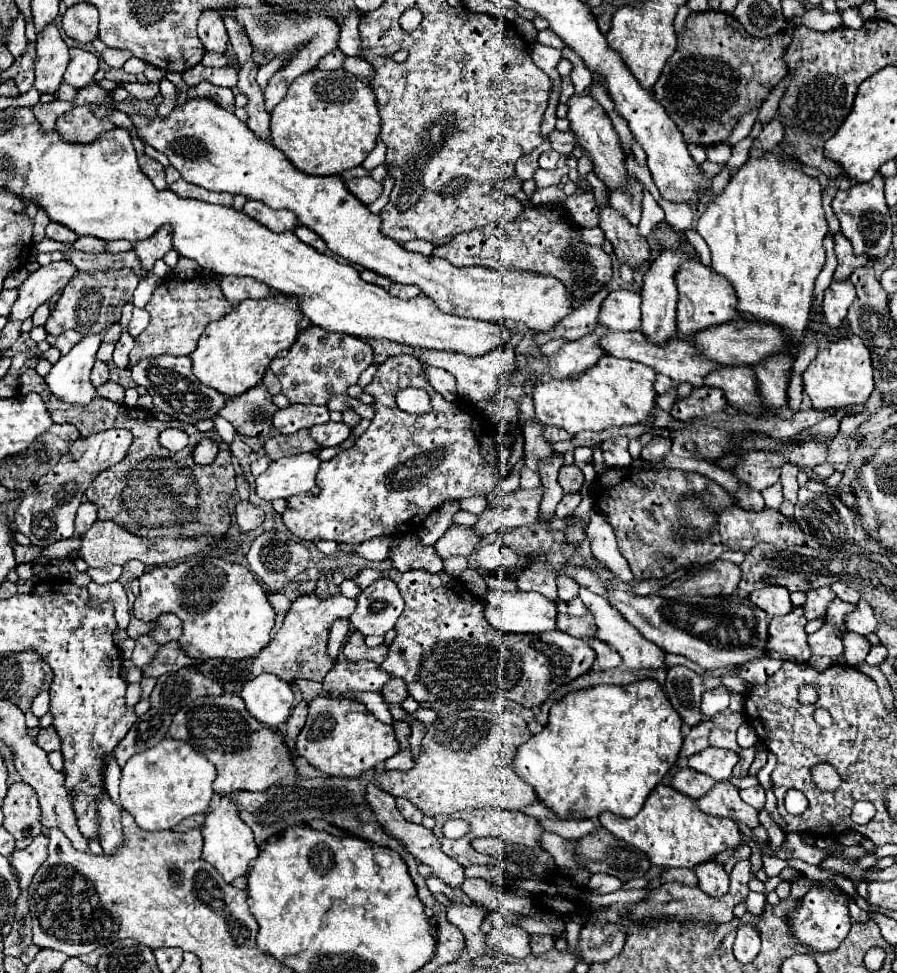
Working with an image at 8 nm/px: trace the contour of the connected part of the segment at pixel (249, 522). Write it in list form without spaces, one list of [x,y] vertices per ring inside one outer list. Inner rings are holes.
[[[238,501],[234,507],[234,515],[242,531],[256,529],[264,521],[264,511],[258,505],[252,505],[250,501]]]

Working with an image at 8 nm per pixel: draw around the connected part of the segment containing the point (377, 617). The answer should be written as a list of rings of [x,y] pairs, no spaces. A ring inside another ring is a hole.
[[[378,579],[360,593],[350,623],[362,635],[384,635],[396,625],[402,609],[404,601],[396,583],[390,579]]]

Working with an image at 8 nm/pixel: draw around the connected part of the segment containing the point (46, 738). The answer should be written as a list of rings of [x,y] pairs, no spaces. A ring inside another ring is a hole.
[[[40,727],[38,735],[36,735],[36,743],[38,747],[42,747],[46,753],[54,751],[54,749],[60,749],[60,737],[58,733],[54,731],[54,727]]]

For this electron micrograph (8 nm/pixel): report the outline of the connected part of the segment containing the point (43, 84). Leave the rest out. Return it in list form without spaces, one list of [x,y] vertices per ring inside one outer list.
[[[52,23],[42,33],[38,33],[36,41],[36,81],[34,87],[38,93],[56,93],[60,83],[64,81],[64,71],[68,67],[68,47],[62,41],[58,27]]]

